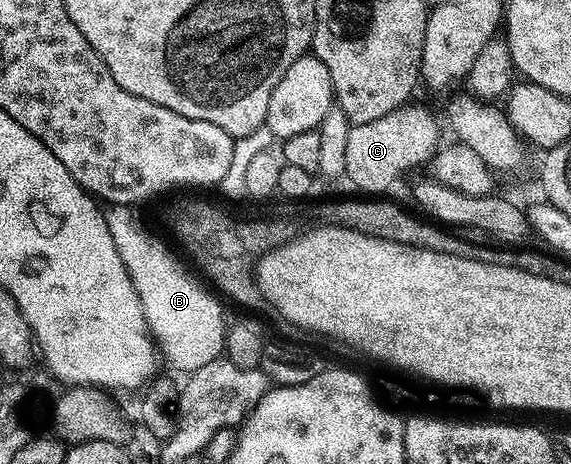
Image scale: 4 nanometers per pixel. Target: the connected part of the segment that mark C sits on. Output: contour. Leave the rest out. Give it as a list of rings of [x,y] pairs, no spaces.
[[[411,105],[398,106],[393,112],[381,116],[381,120],[373,120],[369,124],[357,124],[350,127],[345,149],[345,178],[348,178],[359,189],[356,191],[367,196],[382,195],[387,192],[383,190],[389,189],[406,170],[411,170],[414,166],[421,165],[422,162],[423,165],[430,163],[431,159],[435,157],[435,152],[441,145],[441,139],[439,139],[440,119],[438,122],[423,106]]]

